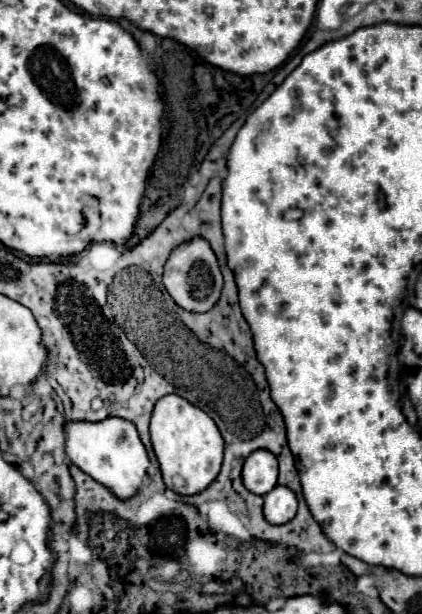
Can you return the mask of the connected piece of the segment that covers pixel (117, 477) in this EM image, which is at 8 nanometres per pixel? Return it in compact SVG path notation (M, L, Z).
M106 419L104 423L68 423L66 431L66 453L68 459L88 473L92 479L108 487L120 501L128 501L146 483L150 459L142 445L136 427L126 419Z

